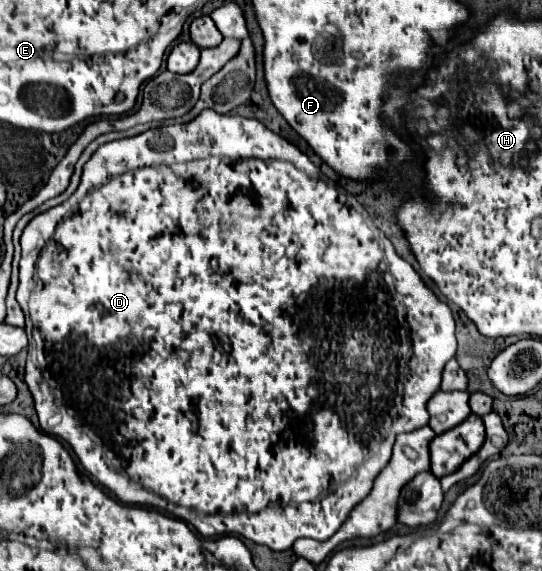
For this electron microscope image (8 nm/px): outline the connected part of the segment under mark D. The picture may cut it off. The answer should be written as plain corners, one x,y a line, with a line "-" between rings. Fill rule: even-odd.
204,110
188,124
170,124
170,126
150,128
150,130
146,130
138,136
114,140
114,142
108,142
108,144
100,146
92,154
92,158
86,162
84,172
82,172
82,182
78,186
78,190
64,204
34,216
28,222
28,226
24,228
20,244
22,244
20,278
34,280
34,268
36,268
36,284
32,288
32,296
30,296
28,304
30,304
30,318
34,322
34,326
40,330
40,336
42,336
42,340
38,342
38,368
42,372
32,372
32,368
28,368
28,376
24,376
24,380
28,384
28,390
32,392
34,408
36,408
36,414
40,418
40,428
46,430
46,434
58,436
64,442
68,442
70,448
74,450
74,454
78,456
80,464
84,466
84,470
88,474
92,474
110,492
114,492
124,504
128,504
128,506
150,506
150,508
164,510
164,512
172,514
174,518
180,518
186,524
194,526
196,532
204,538
238,534
238,536
244,536
244,538
248,538
256,544
264,544
274,552
282,552
282,550
292,548
292,544
298,538
328,540
330,536
334,536
338,532
338,528
346,522
352,508
370,494
376,474
380,474
380,470
390,460
394,438
402,432
412,432
412,430
418,430
418,428
428,424
426,402
432,398
432,394
438,392
442,368
450,358
454,358
454,352
456,352
452,310
448,308
448,304
440,302
438,296
432,294
432,290
422,282
418,272
406,260
402,260
396,254
392,242
372,224
370,214
356,200
356,196
352,196
342,186
338,186
334,180
324,176
322,170
318,166
314,166
310,162
310,158
306,154
302,154
294,144
290,144
286,138
274,134
272,130
268,130
264,124
260,124
254,118
224,116
224,114
218,114
218,112
212,112
212,110
-
54,232
60,232
60,240
50,240
-
76,348
84,348
84,352
80,352
80,356
84,356
84,360
76,360
-
56,410
62,414
60,424
50,422
50,418
56,416

